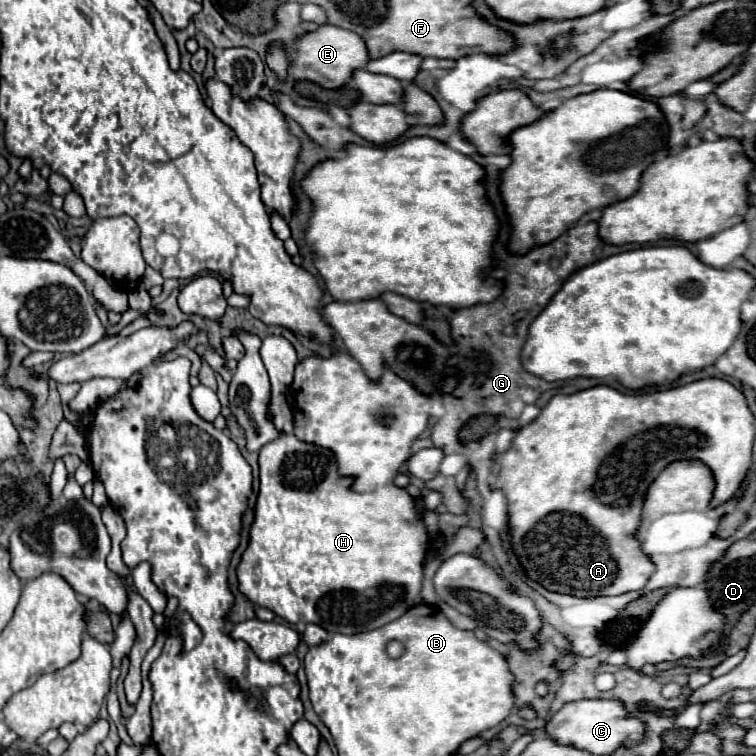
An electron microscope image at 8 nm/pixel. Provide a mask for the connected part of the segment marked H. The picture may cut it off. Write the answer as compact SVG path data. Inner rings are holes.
M284 433L282 437L270 441L260 449L258 457L260 465L260 489L256 497L256 507L254 507L254 521L250 527L250 541L244 553L240 555L240 563L236 565L236 581L238 581L238 591L250 599L256 607L266 607L274 611L280 619L286 623L314 623L324 627L328 633L362 633L368 629L378 629L394 619L398 619L402 613L406 613L410 607L420 605L420 587L424 579L424 569L422 569L422 559L426 553L426 529L424 523L416 515L414 501L404 489L398 489L396 485L384 485L374 491L364 491L364 493L354 493L348 489L348 481L340 479L336 473L334 465L334 455L326 453L326 449L318 449L316 445L306 445L304 441L298 441L292 433Z

